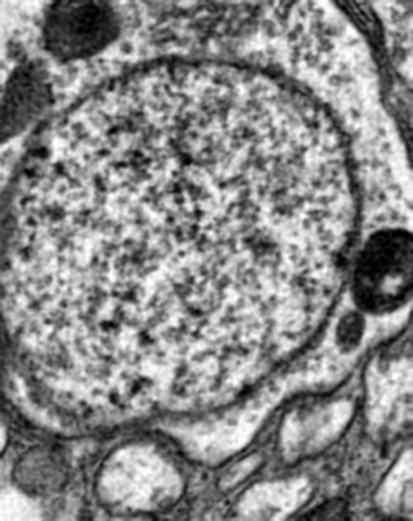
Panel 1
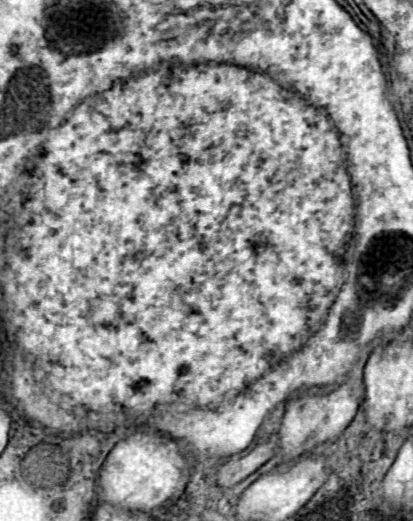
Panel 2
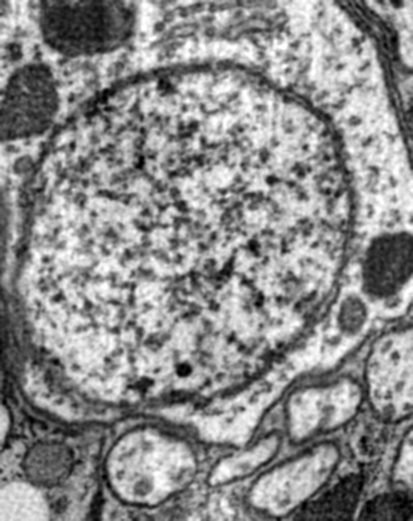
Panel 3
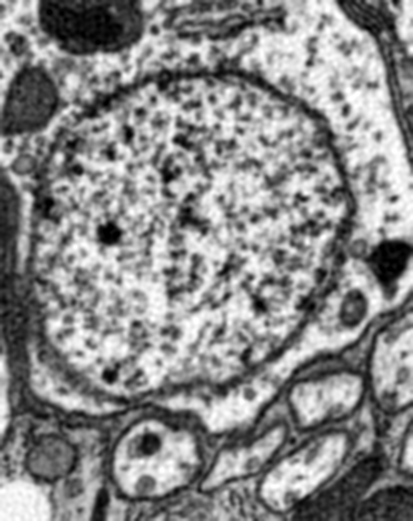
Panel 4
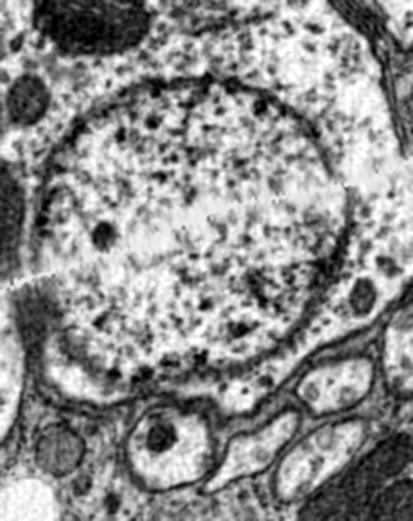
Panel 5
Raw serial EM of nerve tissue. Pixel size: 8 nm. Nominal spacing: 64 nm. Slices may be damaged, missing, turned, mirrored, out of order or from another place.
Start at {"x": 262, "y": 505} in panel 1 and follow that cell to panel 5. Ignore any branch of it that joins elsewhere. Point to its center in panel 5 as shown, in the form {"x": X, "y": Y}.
{"x": 321, "y": 455}

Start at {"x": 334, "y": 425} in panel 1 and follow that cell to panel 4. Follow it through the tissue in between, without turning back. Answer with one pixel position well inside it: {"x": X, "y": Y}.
{"x": 335, "y": 394}

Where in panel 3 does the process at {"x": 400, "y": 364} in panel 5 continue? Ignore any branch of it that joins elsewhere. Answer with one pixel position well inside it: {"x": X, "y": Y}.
{"x": 403, "y": 372}

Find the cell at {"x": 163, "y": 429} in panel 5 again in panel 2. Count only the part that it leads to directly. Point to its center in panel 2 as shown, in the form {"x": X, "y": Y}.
{"x": 145, "y": 472}

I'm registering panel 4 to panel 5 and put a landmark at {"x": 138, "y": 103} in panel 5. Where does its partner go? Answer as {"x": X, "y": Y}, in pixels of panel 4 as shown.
{"x": 145, "y": 101}

